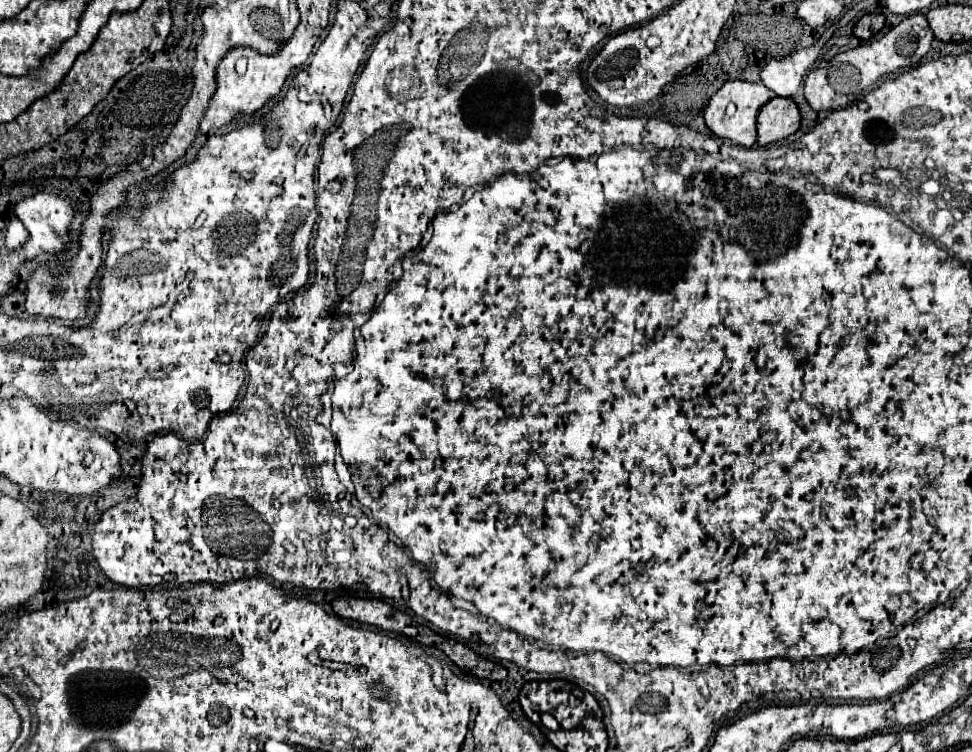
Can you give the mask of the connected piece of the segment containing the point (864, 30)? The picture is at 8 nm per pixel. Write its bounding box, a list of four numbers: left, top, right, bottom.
[854,14,884,40]

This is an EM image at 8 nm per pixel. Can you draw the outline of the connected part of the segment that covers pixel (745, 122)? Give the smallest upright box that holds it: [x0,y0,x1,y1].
[704,80,776,146]

